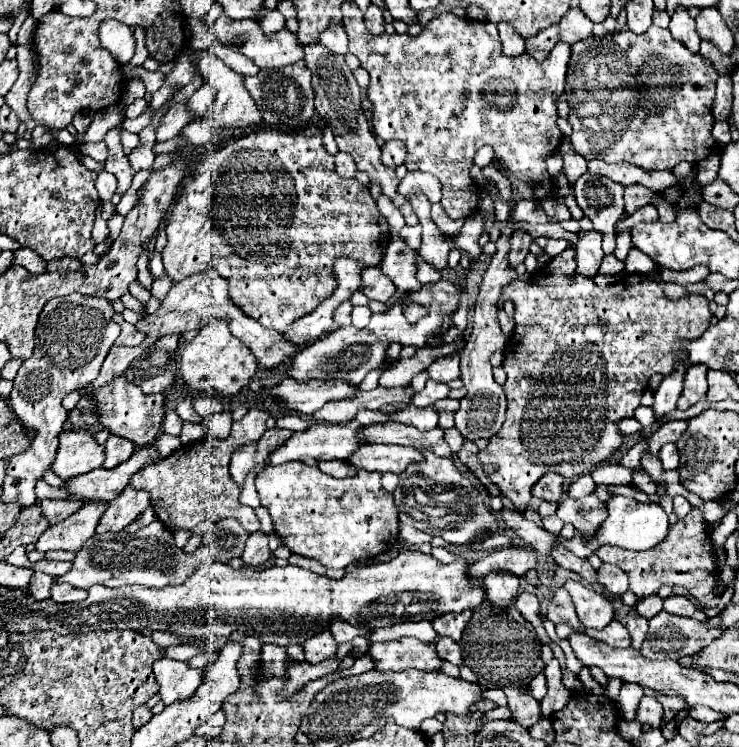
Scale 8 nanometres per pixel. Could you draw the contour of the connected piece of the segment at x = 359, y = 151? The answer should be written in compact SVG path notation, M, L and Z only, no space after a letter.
M309 44L309 46L305 46L305 64L313 76L311 86L315 90L315 108L319 112L319 116L333 128L339 150L351 154L357 168L367 172L367 176L371 180L377 180L381 184L381 190L383 190L381 194L385 194L393 200L393 204L401 210L401 214L405 216L405 222L409 226L415 226L417 216L415 216L411 204L407 202L407 198L403 198L397 192L399 178L395 176L395 168L387 168L381 164L381 158L379 158L381 148L377 144L375 134L369 128L369 120L367 120L365 112L361 110L361 88L359 88L357 80L353 78L349 66L345 64L343 56L339 56L335 52L327 52L327 48L323 48L321 44Z

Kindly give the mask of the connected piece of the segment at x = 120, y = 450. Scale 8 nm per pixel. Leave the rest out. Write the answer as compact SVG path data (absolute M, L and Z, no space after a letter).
M109 436L107 444L105 444L105 462L103 462L103 468L119 466L121 462L131 458L133 450L135 450L135 444L131 444L129 440L119 438L119 436Z

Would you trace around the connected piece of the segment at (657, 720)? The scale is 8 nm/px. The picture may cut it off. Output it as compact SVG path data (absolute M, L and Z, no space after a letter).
M643 696L639 710L637 710L637 722L649 724L653 728L659 728L663 720L663 706L655 696Z

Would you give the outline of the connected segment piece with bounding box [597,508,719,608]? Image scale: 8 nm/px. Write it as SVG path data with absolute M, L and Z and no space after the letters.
M693 508L689 516L685 516L675 526L671 526L669 536L651 550L632 551L618 546L605 545L597 550L597 556L603 562L617 564L629 576L629 590L637 594L639 598L657 594L661 586L681 586L707 608L713 608L719 602L719 598L713 596L713 584L717 580L717 568L713 562L713 546L707 534L707 522L703 520L703 514L697 508Z

